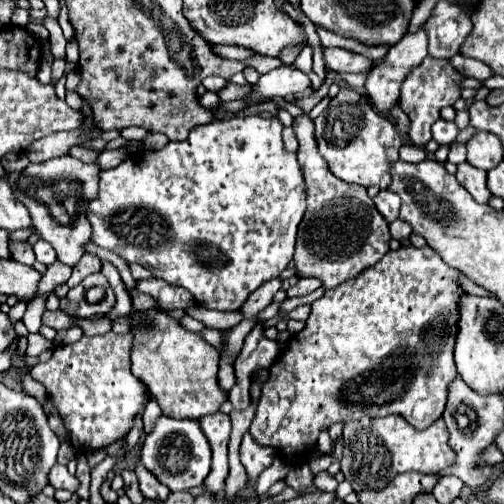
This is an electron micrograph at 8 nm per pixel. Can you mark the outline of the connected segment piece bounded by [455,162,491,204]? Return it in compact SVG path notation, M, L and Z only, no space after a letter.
M463 162L457 166L457 180L471 192L471 196L479 202L479 204L487 204L489 200L489 190L485 186L485 180L487 180L487 172L483 170L477 170L475 166L471 166L469 162Z

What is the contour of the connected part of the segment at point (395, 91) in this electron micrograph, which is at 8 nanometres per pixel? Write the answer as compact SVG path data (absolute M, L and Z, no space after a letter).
M425 24L417 30L417 32L409 32L401 38L401 42L397 42L395 46L389 48L387 56L383 58L383 62L375 64L369 72L369 78L365 82L365 90L367 90L367 96L371 100L371 104L375 104L377 112L381 114L387 114L389 108L393 108L397 102L399 102L399 88L401 88L401 82L405 80L407 72L417 66L423 58L427 56L427 32L425 32Z

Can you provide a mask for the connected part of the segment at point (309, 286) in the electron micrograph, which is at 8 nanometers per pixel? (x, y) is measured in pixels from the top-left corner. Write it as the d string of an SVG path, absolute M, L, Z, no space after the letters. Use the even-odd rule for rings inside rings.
M299 278L299 282L287 290L287 296L289 296L289 298L293 298L293 296L307 296L307 294L311 294L313 290L317 290L319 284L321 284L321 282L315 280L315 278Z

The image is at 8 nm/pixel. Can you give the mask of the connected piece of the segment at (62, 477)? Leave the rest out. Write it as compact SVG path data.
M55 464L49 472L49 484L53 488L65 488L69 492L75 492L77 486L79 486L79 480L75 476L71 476L67 472L67 466L61 466L61 464Z

